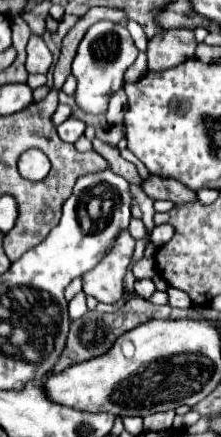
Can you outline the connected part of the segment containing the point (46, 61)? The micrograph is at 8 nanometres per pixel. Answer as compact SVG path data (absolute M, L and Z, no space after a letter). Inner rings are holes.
M32 35L28 45L26 45L26 53L28 53L28 59L26 59L26 69L30 73L48 73L50 65L52 65L52 53L50 49L46 47L44 39L38 37L38 35Z

